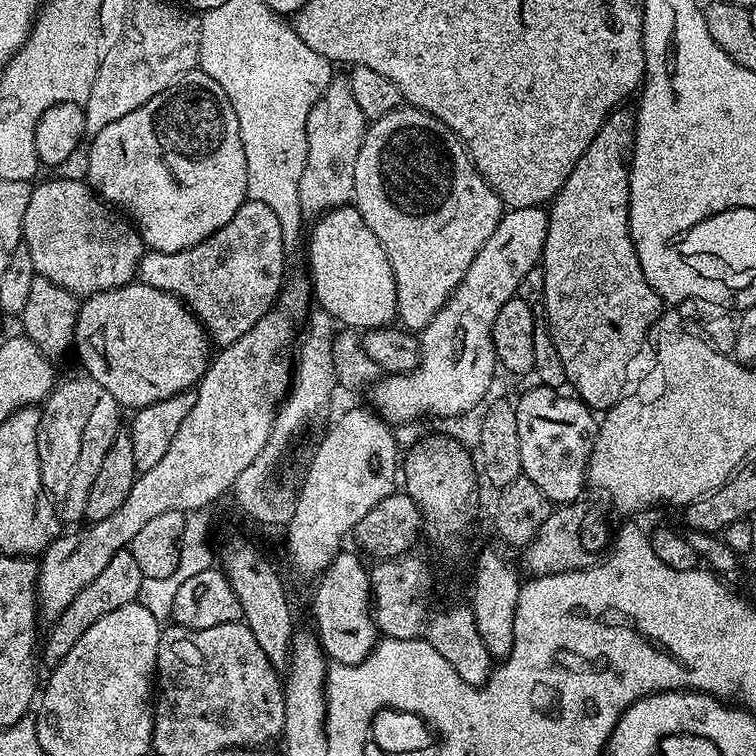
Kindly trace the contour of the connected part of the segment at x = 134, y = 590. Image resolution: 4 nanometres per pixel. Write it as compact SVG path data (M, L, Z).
M131 550L114 554L114 558L106 562L106 570L102 570L102 574L98 574L98 578L94 578L94 582L90 582L90 586L86 586L86 590L82 590L82 594L78 594L78 598L74 598L70 606L66 606L66 610L62 610L58 619L51 621L49 628L52 629L44 640L44 648L42 640L43 663L45 660L48 666L60 664L62 658L66 658L70 650L74 650L74 642L78 642L78 638L82 638L82 634L86 634L86 630L90 630L90 626L98 622L98 618L133 603L140 595L143 581L144 575L142 570L138 570L138 562L134 562Z

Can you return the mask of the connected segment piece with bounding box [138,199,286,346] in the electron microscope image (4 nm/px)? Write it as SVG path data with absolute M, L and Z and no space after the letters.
M247 199L238 214L234 214L234 218L226 222L226 226L210 234L210 238L177 252L145 251L140 260L138 280L139 283L152 286L154 290L166 290L178 297L200 319L209 341L213 345L223 346L238 342L238 338L242 338L246 330L250 330L266 313L277 307L281 291L286 284L284 255L286 249L282 242L282 225L278 222L274 210L270 210L266 202Z

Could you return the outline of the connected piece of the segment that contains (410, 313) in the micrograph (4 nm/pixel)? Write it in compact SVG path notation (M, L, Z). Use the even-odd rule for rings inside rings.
M411 106L398 107L367 125L358 163L354 165L352 194L366 226L374 230L374 238L388 251L398 294L399 323L408 330L422 330L442 310L466 270L470 270L486 238L494 234L494 226L498 226L502 215L500 195L472 165L468 149L453 132L430 113Z

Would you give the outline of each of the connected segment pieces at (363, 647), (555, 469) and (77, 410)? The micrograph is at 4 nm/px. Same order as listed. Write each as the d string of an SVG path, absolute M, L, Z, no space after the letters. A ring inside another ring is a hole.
M342 550L330 566L315 581L316 593L312 596L312 616L316 619L315 635L329 661L338 664L357 664L368 657L378 643L376 619L372 617L372 580L369 569L349 550Z
M535 387L526 389L520 401L514 404L518 418L518 451L522 453L520 470L526 478L530 478L530 482L534 482L534 486L538 486L538 490L542 490L549 502L563 506L579 501L580 491L586 488L586 469L592 453L592 442L596 439L598 420L593 409L587 408L575 395L563 396L563 391L554 388Z
M79 374L73 380L61 379L56 387L43 401L38 426L38 462L40 463L40 482L45 493L52 495L51 503L58 513L59 519L84 520L86 498L90 498L90 486L94 486L94 478L102 466L102 458L106 458L106 450L110 450L110 442L114 442L117 432L121 431L120 415L122 409L117 404L114 394L109 394L98 382L94 382L86 374Z

